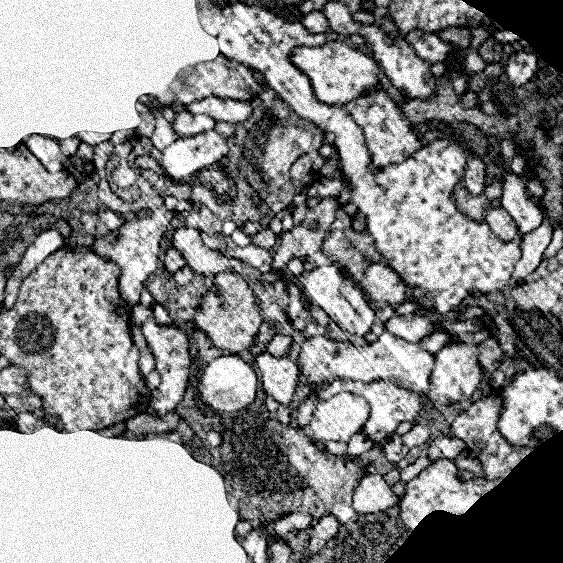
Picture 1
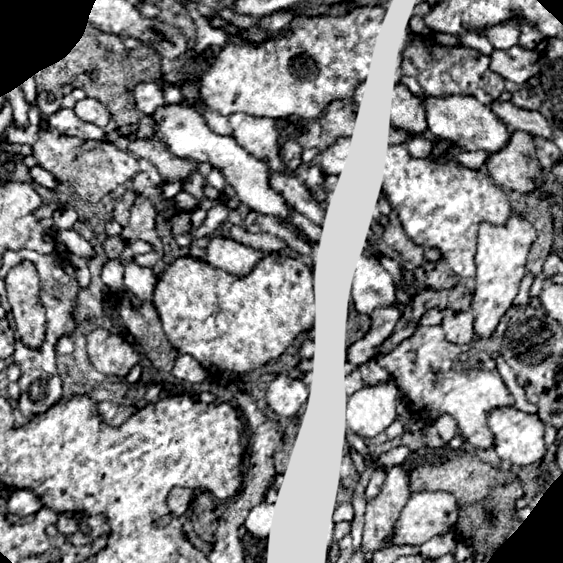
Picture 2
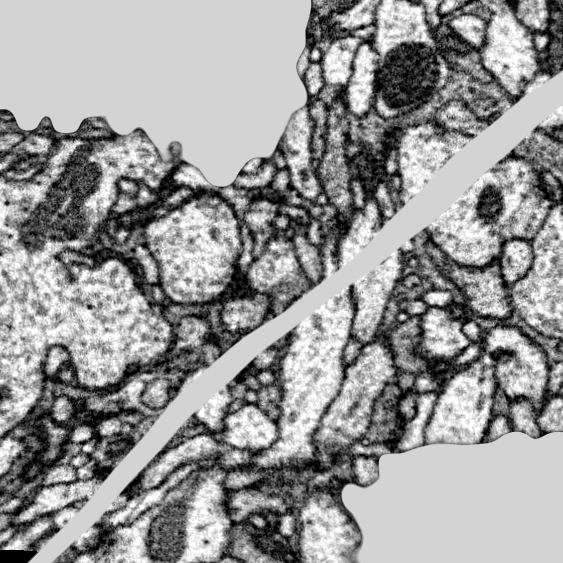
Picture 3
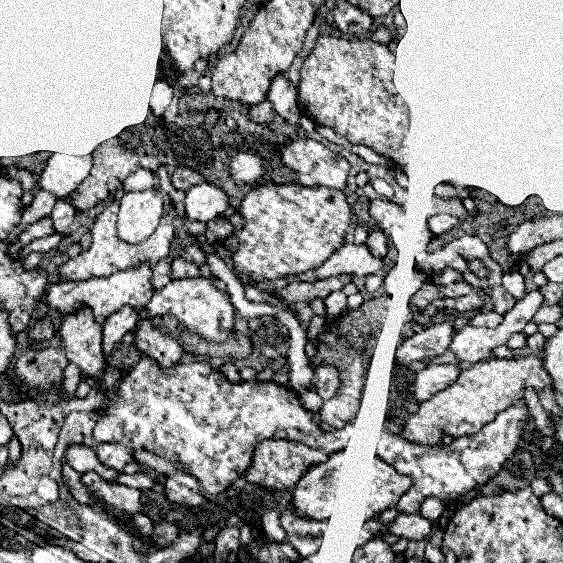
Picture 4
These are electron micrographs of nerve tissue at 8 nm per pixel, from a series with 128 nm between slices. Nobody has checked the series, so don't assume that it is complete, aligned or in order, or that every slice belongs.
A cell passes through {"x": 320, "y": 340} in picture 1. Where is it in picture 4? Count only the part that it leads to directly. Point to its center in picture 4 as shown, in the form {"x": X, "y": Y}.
{"x": 106, "y": 297}

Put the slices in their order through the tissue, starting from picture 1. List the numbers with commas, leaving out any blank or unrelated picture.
1, 4, 2, 3

